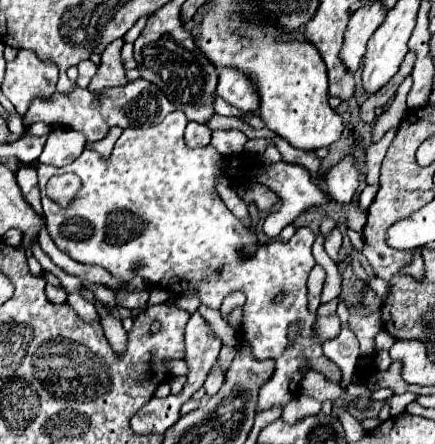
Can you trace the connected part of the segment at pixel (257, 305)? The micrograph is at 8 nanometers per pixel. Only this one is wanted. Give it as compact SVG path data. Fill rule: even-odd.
M181 111L169 113L163 123L153 127L133 127L123 129L121 137L115 143L115 149L109 159L101 159L95 151L83 151L71 165L65 167L53 167L53 165L37 165L37 177L39 177L39 189L41 189L41 205L43 213L47 217L47 229L53 239L53 243L67 253L71 259L85 263L85 265L99 265L105 267L111 275L117 275L119 279L133 279L133 275L141 275L155 287L163 287L171 291L173 295L185 295L193 293L201 299L203 305L211 309L221 309L221 303L227 295L235 291L243 291L247 301L243 305L243 319L241 319L241 341L251 347L251 353L257 361L275 359L275 371L269 377L267 383L261 385L257 395L257 413L271 409L273 405L285 407L291 399L295 399L301 393L301 381L307 371L315 369L325 375L331 383L341 383L341 369L323 355L323 343L315 335L315 321L317 315L309 311L307 305L307 277L315 265L315 259L311 255L311 245L315 243L317 235L303 227L297 229L297 233L289 241L271 239L265 245L257 239L257 223L259 223L259 209L255 203L247 203L247 211L251 217L251 225L237 219L223 199L217 193L217 175L227 175L235 183L241 183L247 169L255 167L257 163L251 157L225 157L221 155L211 143L205 147L189 147L183 139L188 120ZM61 173L75 173L79 175L83 187L73 199L73 205L67 209L61 209L55 201L51 201L45 195L45 183L53 175ZM247 245L255 245L255 253L249 257L243 253ZM281 291L287 291L287 297L283 303L271 303L273 297ZM299 321L301 335L293 343L293 347L287 347L287 329L291 323Z

